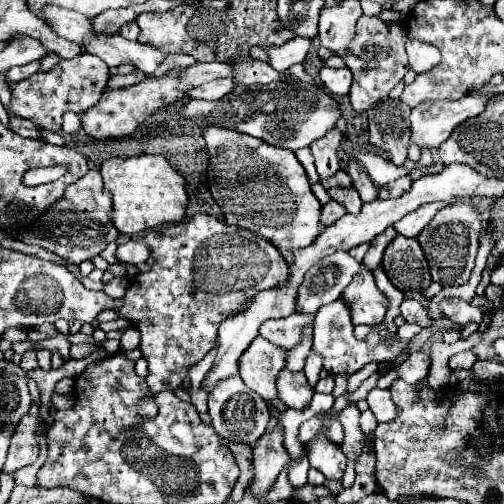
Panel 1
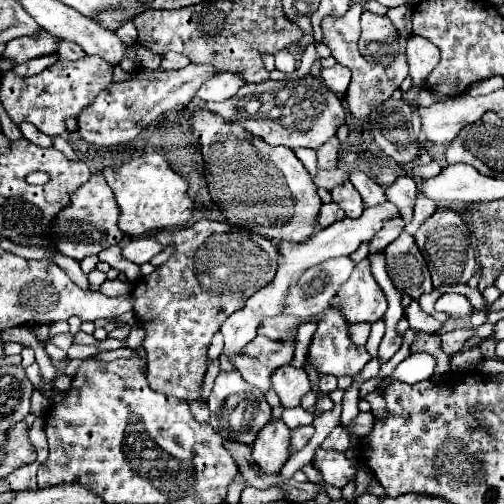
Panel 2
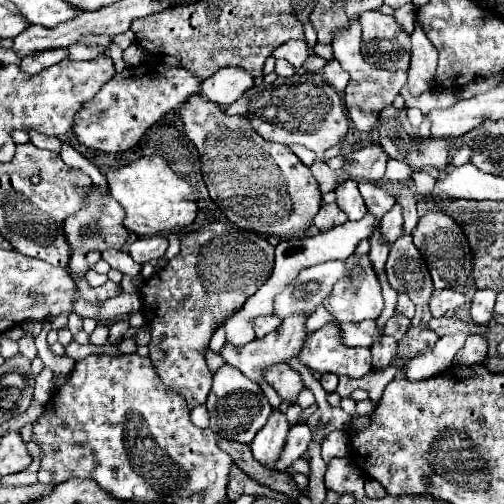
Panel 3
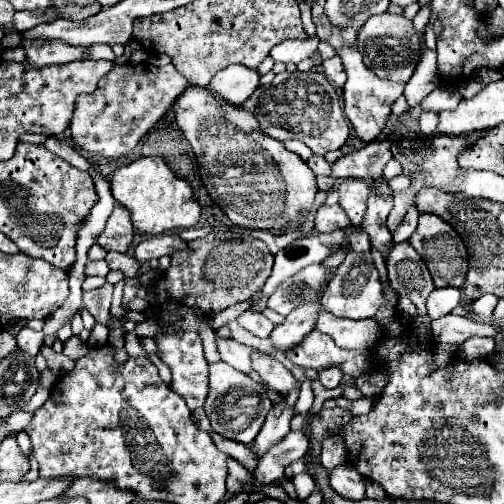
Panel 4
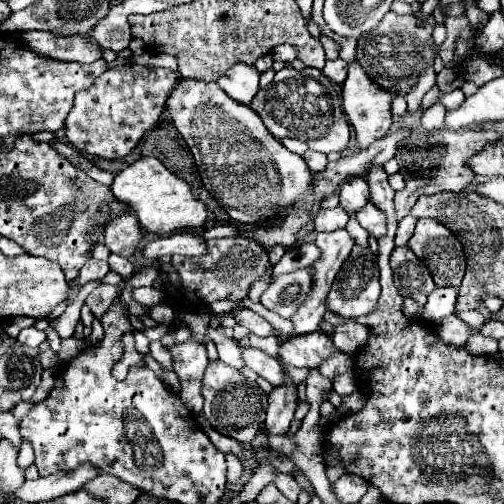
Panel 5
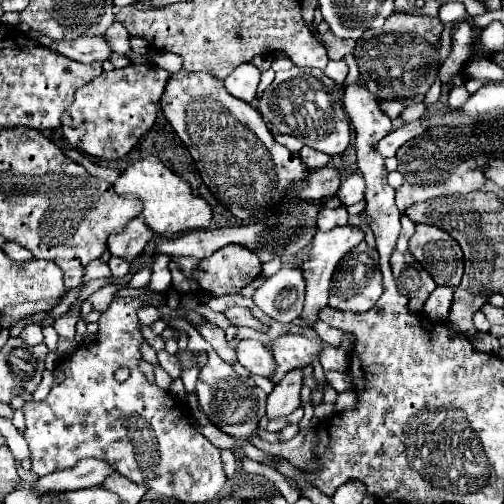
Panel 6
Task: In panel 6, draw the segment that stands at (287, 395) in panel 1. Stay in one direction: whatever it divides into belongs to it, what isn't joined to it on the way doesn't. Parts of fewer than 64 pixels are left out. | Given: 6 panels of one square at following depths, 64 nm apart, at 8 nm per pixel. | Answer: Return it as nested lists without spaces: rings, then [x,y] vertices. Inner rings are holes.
[[[240,340],[236,344],[236,358],[250,374],[258,374],[264,378],[270,378],[276,366],[270,352],[256,340]]]

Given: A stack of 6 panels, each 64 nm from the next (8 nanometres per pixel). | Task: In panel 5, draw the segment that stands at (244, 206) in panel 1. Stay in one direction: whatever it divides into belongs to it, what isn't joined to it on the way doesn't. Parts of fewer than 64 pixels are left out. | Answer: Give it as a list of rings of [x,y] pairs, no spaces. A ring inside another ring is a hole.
[[[178,76],[178,84],[166,100],[166,110],[170,112],[176,130],[192,150],[206,190],[220,202],[220,206],[230,214],[234,222],[240,222],[248,228],[256,228],[258,224],[272,224],[280,208],[292,206],[298,198],[312,192],[312,172],[308,170],[304,160],[298,154],[286,150],[268,132],[260,116],[250,106],[230,100],[230,96],[216,82]]]

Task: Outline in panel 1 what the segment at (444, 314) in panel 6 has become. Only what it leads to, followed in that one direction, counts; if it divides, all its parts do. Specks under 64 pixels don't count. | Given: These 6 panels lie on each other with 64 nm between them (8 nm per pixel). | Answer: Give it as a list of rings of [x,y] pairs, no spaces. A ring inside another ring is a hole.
[[[444,298],[441,302],[441,310],[452,322],[469,323],[472,320],[480,322],[482,320],[482,310],[460,300],[460,298]]]

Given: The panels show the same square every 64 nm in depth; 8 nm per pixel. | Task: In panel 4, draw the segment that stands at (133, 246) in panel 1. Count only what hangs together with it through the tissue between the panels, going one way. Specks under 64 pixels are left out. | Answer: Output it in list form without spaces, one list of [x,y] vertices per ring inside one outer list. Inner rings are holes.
[[[162,234],[162,236],[148,236],[134,248],[134,258],[138,262],[160,258],[164,254],[172,254],[178,250],[186,250],[188,244],[178,238],[176,234]]]

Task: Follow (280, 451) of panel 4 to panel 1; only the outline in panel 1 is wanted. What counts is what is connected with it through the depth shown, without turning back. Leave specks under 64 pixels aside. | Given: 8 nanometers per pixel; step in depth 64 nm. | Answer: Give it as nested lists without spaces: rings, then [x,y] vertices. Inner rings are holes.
[[[320,414],[314,416],[314,418],[310,418],[308,422],[304,422],[304,424],[300,426],[300,430],[298,430],[298,440],[300,440],[300,444],[306,444],[306,442],[310,440],[310,436],[314,436],[314,434],[320,430],[322,424],[324,424],[324,420],[320,418]]]

